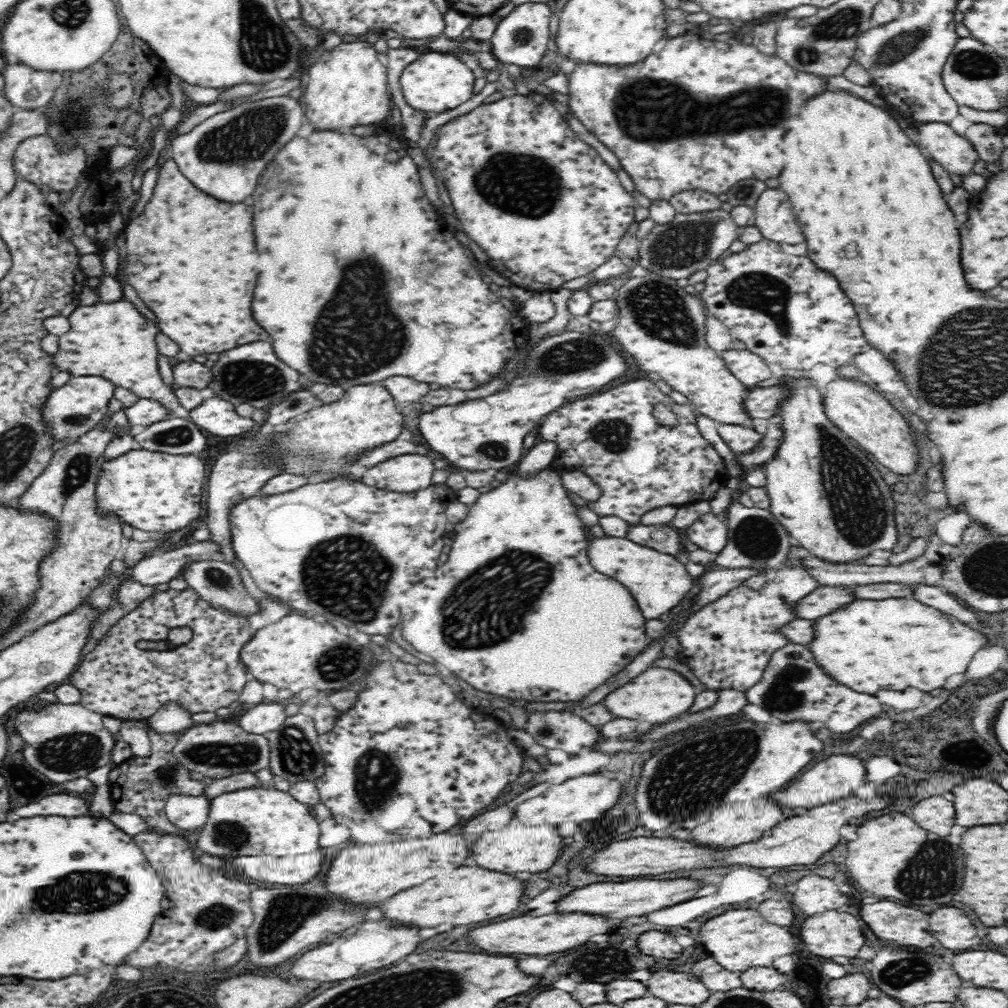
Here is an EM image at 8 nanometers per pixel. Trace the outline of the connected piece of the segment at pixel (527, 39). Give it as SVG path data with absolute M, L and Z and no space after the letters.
M526 2L520 4L501 18L490 39L490 50L500 66L506 68L511 64L521 67L532 67L544 56L550 41L550 18L553 11L546 2Z

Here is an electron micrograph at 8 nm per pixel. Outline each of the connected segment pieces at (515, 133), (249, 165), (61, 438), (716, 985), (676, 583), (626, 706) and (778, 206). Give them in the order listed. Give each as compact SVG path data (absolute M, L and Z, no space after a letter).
M531 92L529 95L513 95L503 97L498 102L483 103L469 113L456 117L438 129L438 139L433 146L432 156L436 156L435 166L448 194L452 198L454 210L458 214L458 220L462 224L462 230L468 234L470 242L476 243L486 253L488 267L500 273L511 281L515 287L524 287L534 292L556 291L561 285L570 280L588 277L598 267L608 262L615 255L616 247L626 234L628 227L637 220L634 214L635 199L622 186L616 171L613 171L602 161L596 150L582 141L570 126L566 119L562 119L564 109L560 107L550 96Z
M287 95L268 97L254 102L246 101L241 105L218 112L195 126L190 132L178 135L171 140L170 155L174 163L178 165L180 172L196 188L202 192L224 200L224 202L244 202L248 196L252 196L256 182L266 168L268 162L272 162L281 148L290 142L296 132L302 126L304 120L304 106L302 98L294 98Z
M79 376L70 379L61 387L50 392L43 407L42 419L52 441L77 443L87 432L93 431L105 419L108 403L117 386L101 376Z
M704 958L692 966L692 974L711 992L728 992L732 988L740 988L740 976L736 972L728 972L714 958Z
M604 536L604 538L594 538L588 544L588 558L590 564L606 574L624 584L634 600L638 603L638 608L647 620L650 618L666 619L668 610L674 608L687 592L695 586L695 578L690 576L674 556L666 556L660 552L654 552L652 548L644 548L640 544L634 544L626 538L614 538L614 536Z
M654 666L624 684L622 688L610 692L604 698L604 706L608 712L620 718L632 718L632 720L646 720L650 724L660 724L670 718L676 718L684 714L688 708L693 706L697 689L680 673L666 668Z
M767 188L755 202L755 227L764 239L781 245L804 242L804 234L792 212L792 202L778 188Z

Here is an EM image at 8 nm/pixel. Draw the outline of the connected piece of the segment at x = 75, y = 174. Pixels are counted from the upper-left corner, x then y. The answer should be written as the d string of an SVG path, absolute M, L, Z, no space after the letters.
M46 134L30 137L20 142L15 150L14 161L14 170L18 177L33 182L39 187L46 186L56 191L73 190L86 168L86 157L80 147L74 147L67 153L58 151L54 139L50 139Z

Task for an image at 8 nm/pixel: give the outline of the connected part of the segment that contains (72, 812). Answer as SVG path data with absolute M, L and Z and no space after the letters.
M50 794L34 804L22 806L12 810L18 818L32 818L32 816L87 816L89 806L84 798L76 794Z

